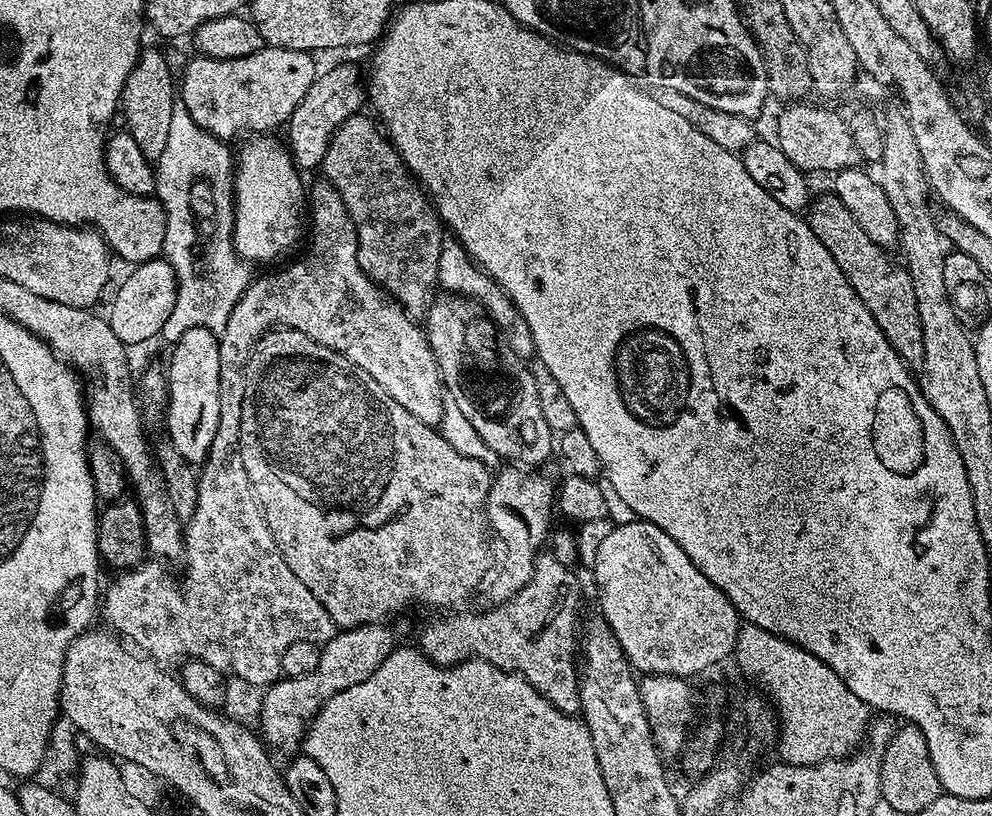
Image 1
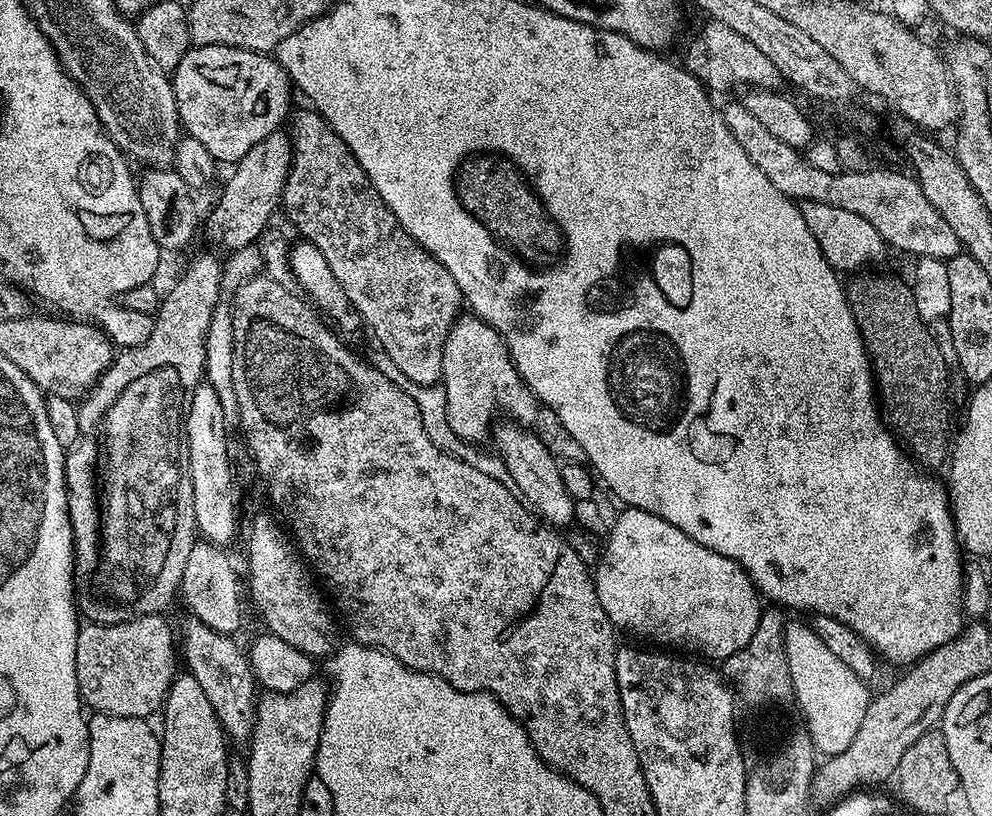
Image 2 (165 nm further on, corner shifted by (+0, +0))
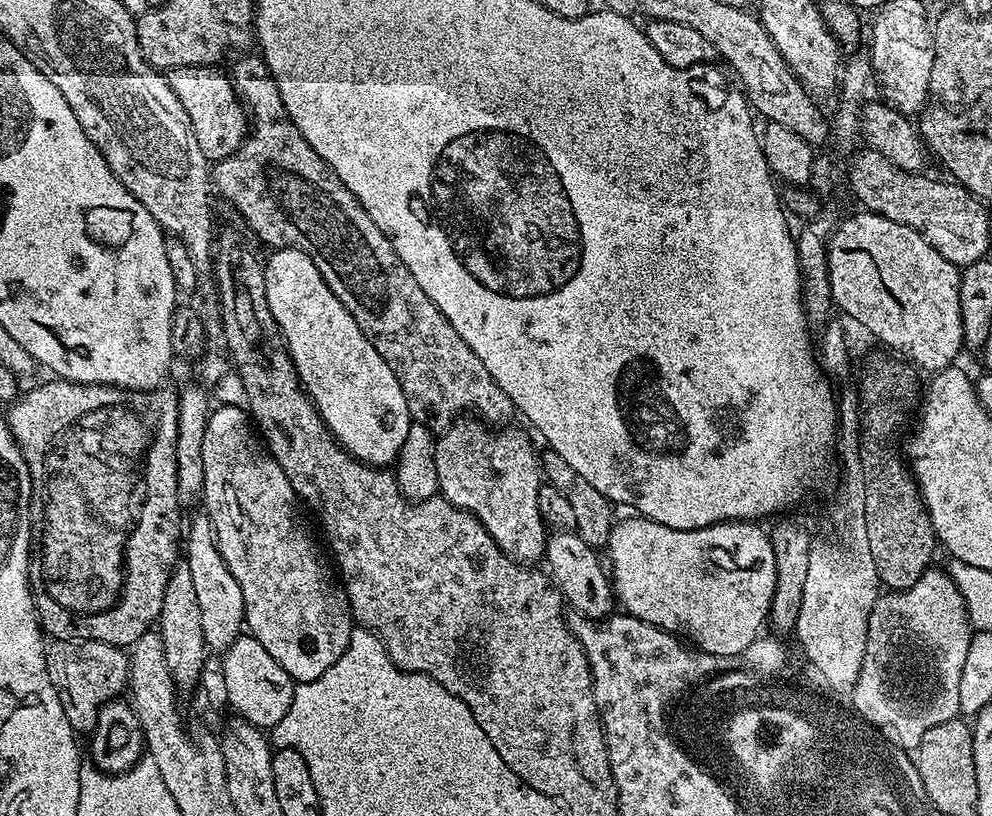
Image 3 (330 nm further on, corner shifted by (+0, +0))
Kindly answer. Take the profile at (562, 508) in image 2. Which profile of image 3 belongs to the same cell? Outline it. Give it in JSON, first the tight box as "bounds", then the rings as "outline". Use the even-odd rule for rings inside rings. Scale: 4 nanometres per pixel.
{"bounds":[543,530,614,620],"outline":[[[556,530],[547,537],[543,559],[552,571],[551,583],[560,589],[567,607],[585,620],[603,620],[614,612],[614,589],[609,576],[600,565],[597,549],[583,541],[575,530]]]}

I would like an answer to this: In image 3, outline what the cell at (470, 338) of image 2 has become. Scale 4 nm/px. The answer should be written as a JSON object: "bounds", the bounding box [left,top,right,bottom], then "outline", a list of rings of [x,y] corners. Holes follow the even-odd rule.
{"bounds":[434,418,546,562],"outline":[[[457,418],[453,420],[450,427],[444,429],[435,437],[436,449],[434,450],[434,466],[437,468],[439,495],[445,500],[449,500],[456,508],[462,508],[466,512],[477,516],[482,522],[482,526],[486,526],[488,533],[494,538],[494,542],[501,548],[507,556],[512,557],[513,561],[521,562],[520,560],[540,560],[544,554],[544,546],[546,543],[546,525],[544,519],[540,517],[538,510],[538,490],[542,483],[542,464],[538,459],[538,452],[532,449],[532,440],[520,428],[508,428],[512,426],[504,426],[499,430],[490,430],[487,423],[481,422],[479,419],[471,418],[472,420],[464,420],[468,418]]]}

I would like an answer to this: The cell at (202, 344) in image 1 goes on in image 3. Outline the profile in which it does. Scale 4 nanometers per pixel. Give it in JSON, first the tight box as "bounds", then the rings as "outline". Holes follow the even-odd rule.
{"bounds":[186,514,245,653],"outline":[[[200,514],[192,520],[192,529],[186,532],[186,563],[190,570],[190,578],[194,578],[194,591],[198,597],[198,610],[202,610],[202,634],[204,643],[213,653],[223,653],[224,649],[235,642],[245,627],[244,603],[242,602],[242,586],[238,586],[238,578],[230,574],[230,566],[222,558],[216,545],[216,535],[207,514]]]}

